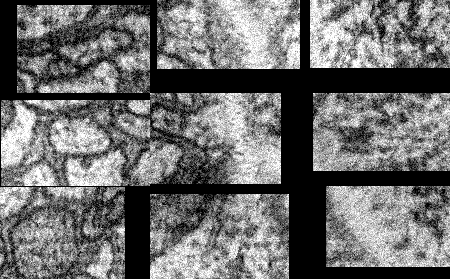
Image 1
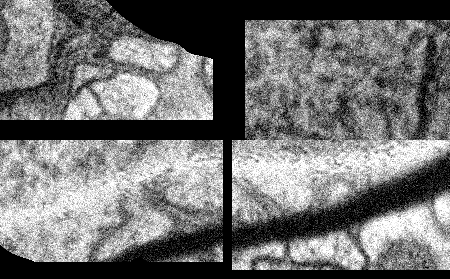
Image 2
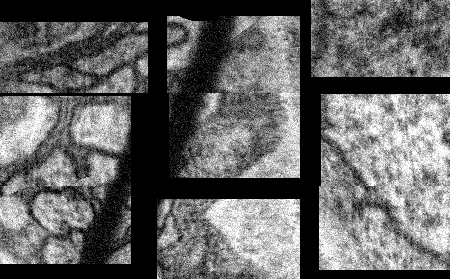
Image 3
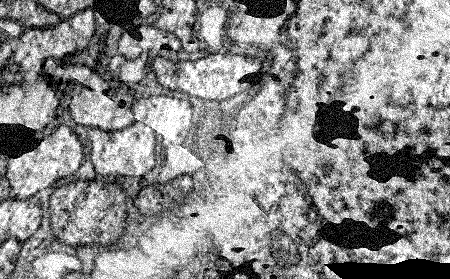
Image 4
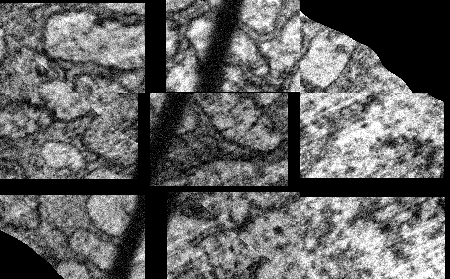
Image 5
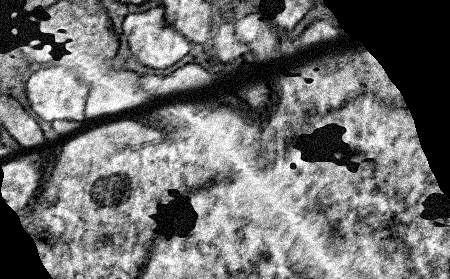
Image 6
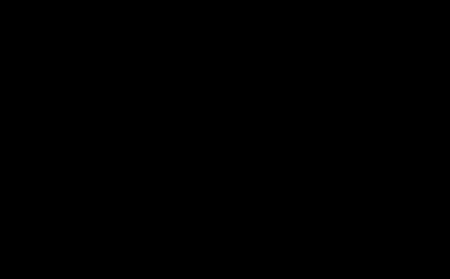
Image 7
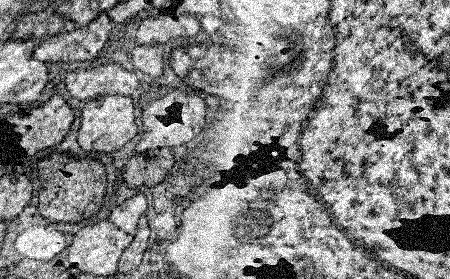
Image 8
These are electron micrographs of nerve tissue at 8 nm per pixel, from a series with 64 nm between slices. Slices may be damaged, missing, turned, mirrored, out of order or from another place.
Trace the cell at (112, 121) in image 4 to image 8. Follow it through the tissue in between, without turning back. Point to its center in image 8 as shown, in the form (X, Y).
(87, 84)

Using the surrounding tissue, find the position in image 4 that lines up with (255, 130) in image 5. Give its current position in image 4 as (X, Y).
(234, 70)

